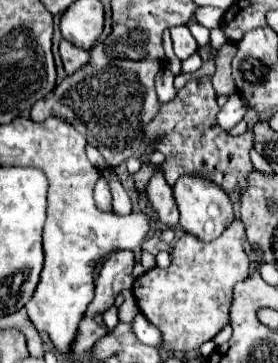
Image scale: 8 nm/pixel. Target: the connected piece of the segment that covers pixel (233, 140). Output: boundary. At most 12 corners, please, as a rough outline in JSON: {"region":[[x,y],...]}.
{"region":[[208,77],[188,81],[144,129],[174,187],[200,175],[240,195],[254,173],[252,133],[230,135]]}

